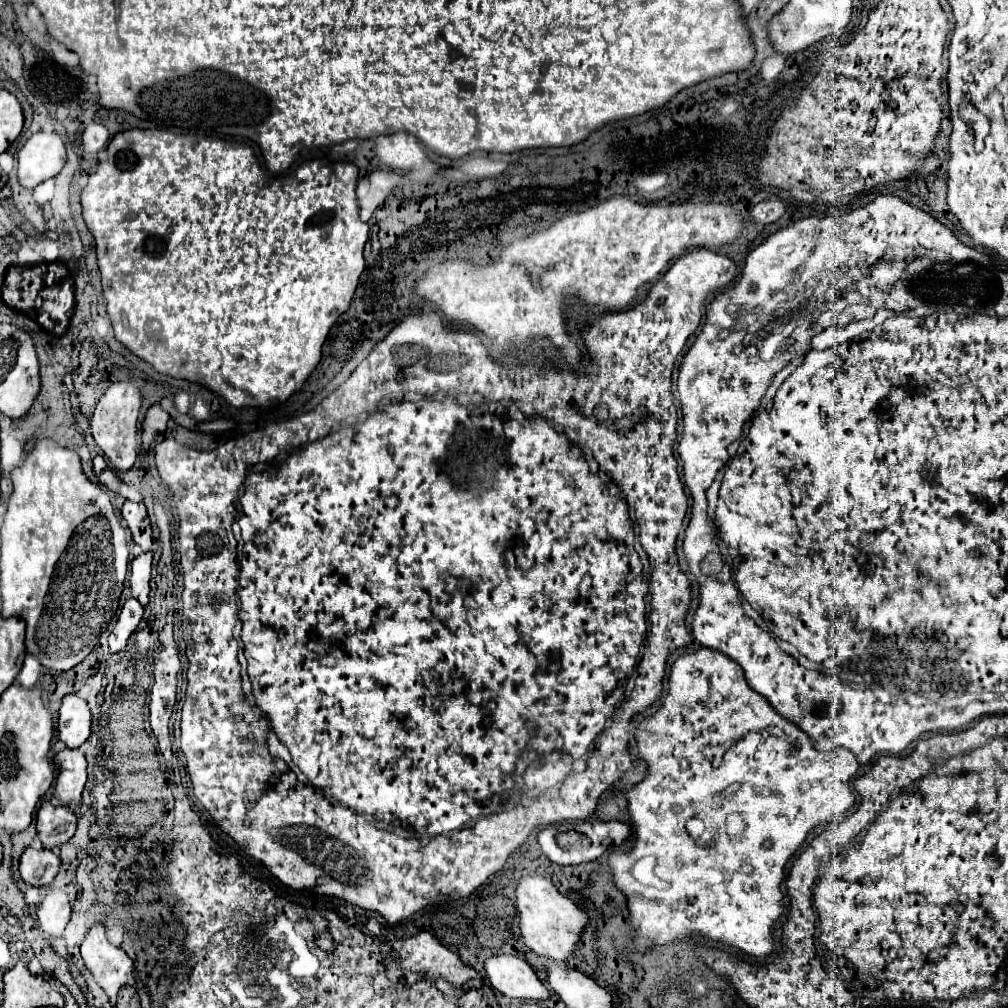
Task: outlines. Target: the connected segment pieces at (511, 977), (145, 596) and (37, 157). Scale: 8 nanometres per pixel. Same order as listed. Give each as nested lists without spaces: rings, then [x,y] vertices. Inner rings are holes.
[[[495,954],[485,960],[485,972],[501,994],[519,1000],[541,1002],[549,998],[549,990],[541,984],[535,970],[519,956]]]
[[[141,552],[139,556],[133,558],[131,562],[131,592],[133,596],[145,606],[149,600],[149,580],[151,580],[151,560],[153,554],[151,552]]]
[[[37,132],[17,154],[19,162],[19,182],[25,188],[35,188],[47,178],[59,174],[65,166],[67,152],[61,136],[57,132]]]

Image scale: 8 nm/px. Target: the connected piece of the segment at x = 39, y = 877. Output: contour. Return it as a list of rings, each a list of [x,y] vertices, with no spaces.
[[[29,846],[21,856],[19,872],[27,884],[43,886],[55,878],[59,866],[61,866],[61,860],[55,852],[39,846]]]

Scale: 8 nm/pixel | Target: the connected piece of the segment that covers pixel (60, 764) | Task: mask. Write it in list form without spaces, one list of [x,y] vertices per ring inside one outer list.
[[[63,748],[55,754],[57,780],[55,780],[55,798],[59,804],[69,806],[71,802],[81,802],[81,792],[87,782],[87,760],[85,754],[77,748]]]

